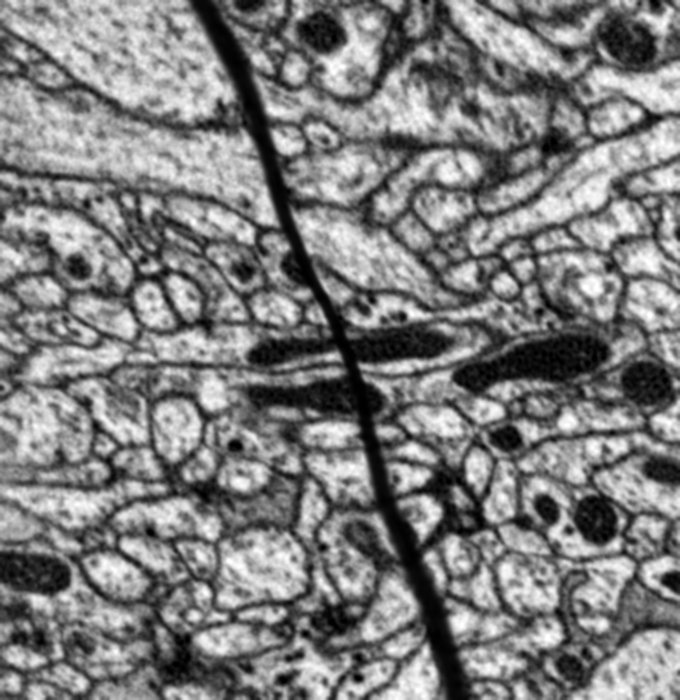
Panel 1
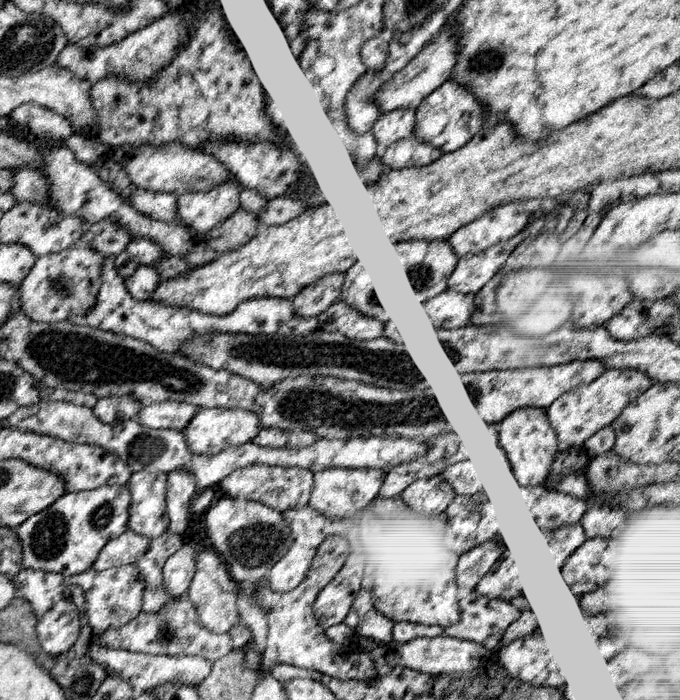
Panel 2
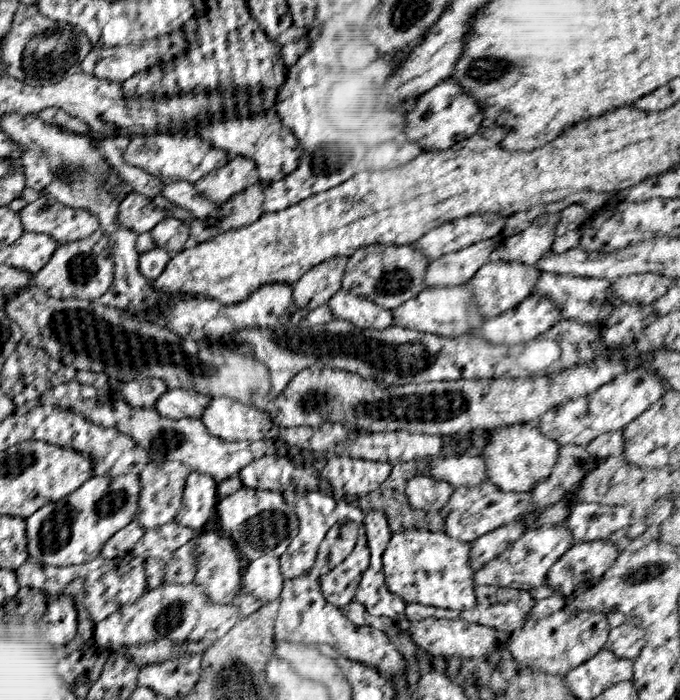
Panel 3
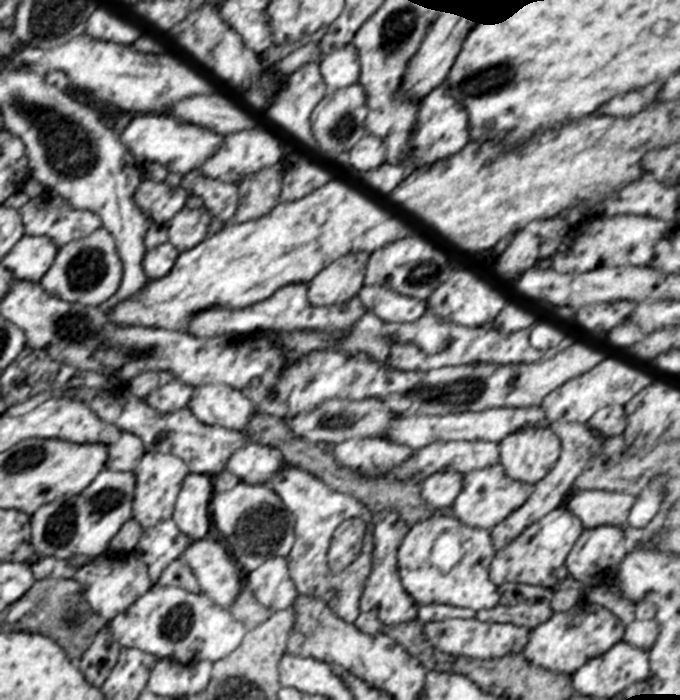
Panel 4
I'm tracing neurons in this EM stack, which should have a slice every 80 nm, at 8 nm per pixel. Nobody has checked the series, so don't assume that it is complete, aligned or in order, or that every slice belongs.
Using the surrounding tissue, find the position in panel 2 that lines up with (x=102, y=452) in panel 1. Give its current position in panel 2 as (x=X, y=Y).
(x=602, y=450)

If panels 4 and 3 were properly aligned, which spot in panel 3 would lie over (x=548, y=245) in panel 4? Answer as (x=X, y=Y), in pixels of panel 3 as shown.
(x=571, y=219)

